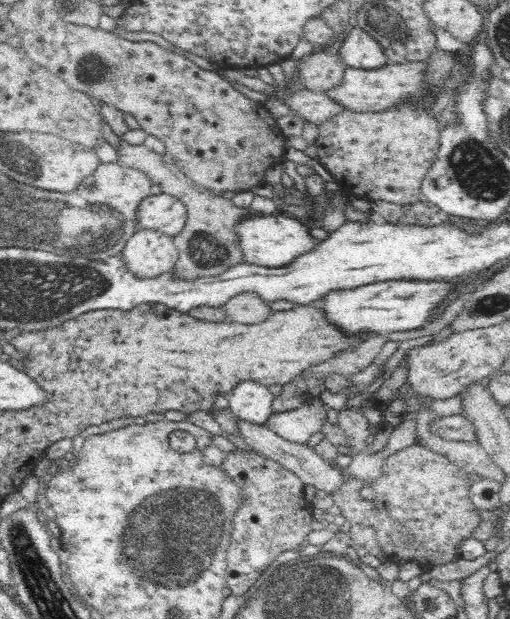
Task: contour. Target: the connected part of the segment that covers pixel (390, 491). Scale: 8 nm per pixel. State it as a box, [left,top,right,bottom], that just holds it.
[331,446,481,565]

